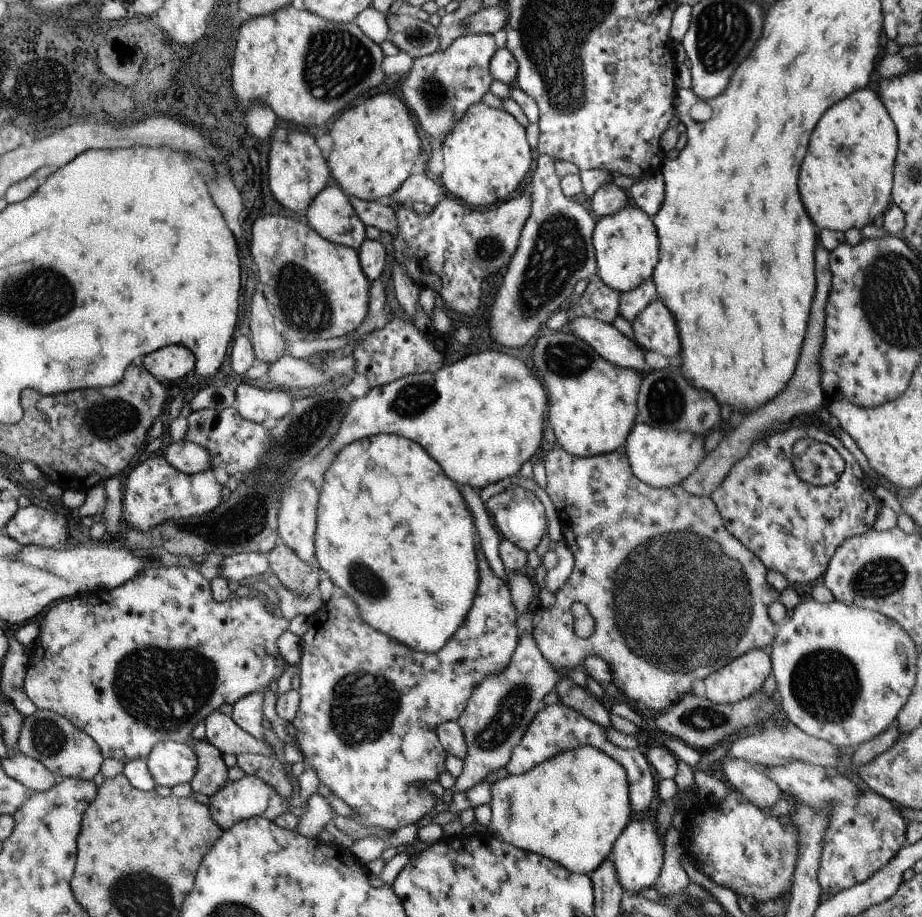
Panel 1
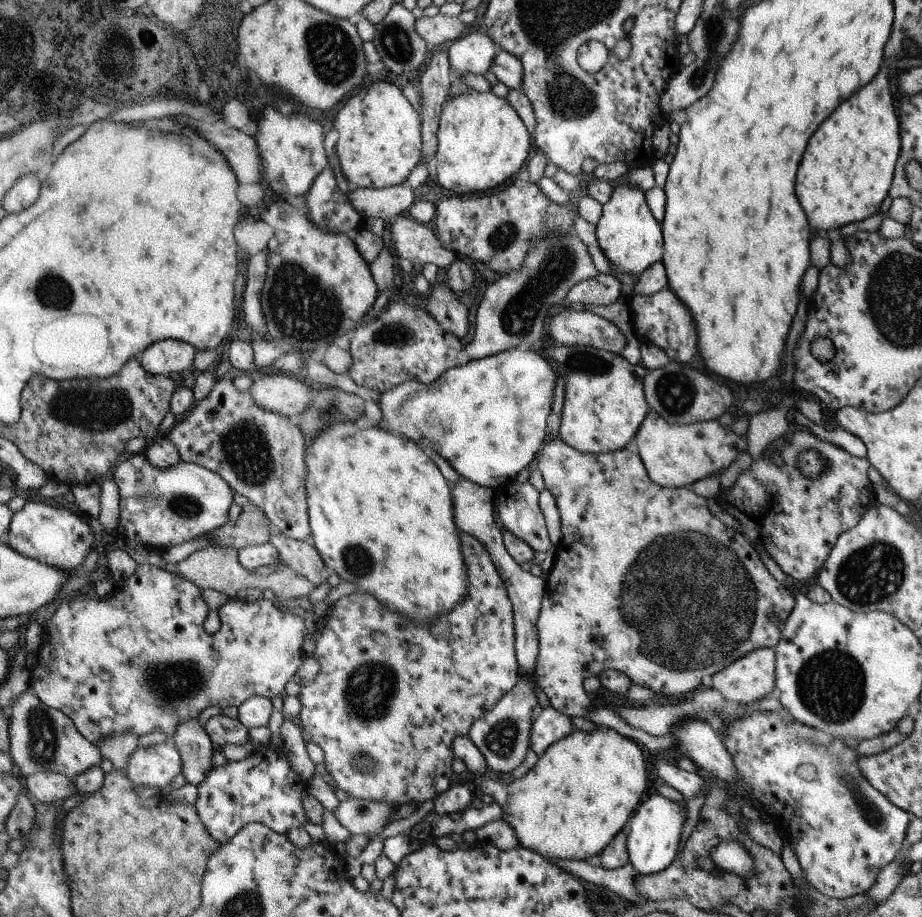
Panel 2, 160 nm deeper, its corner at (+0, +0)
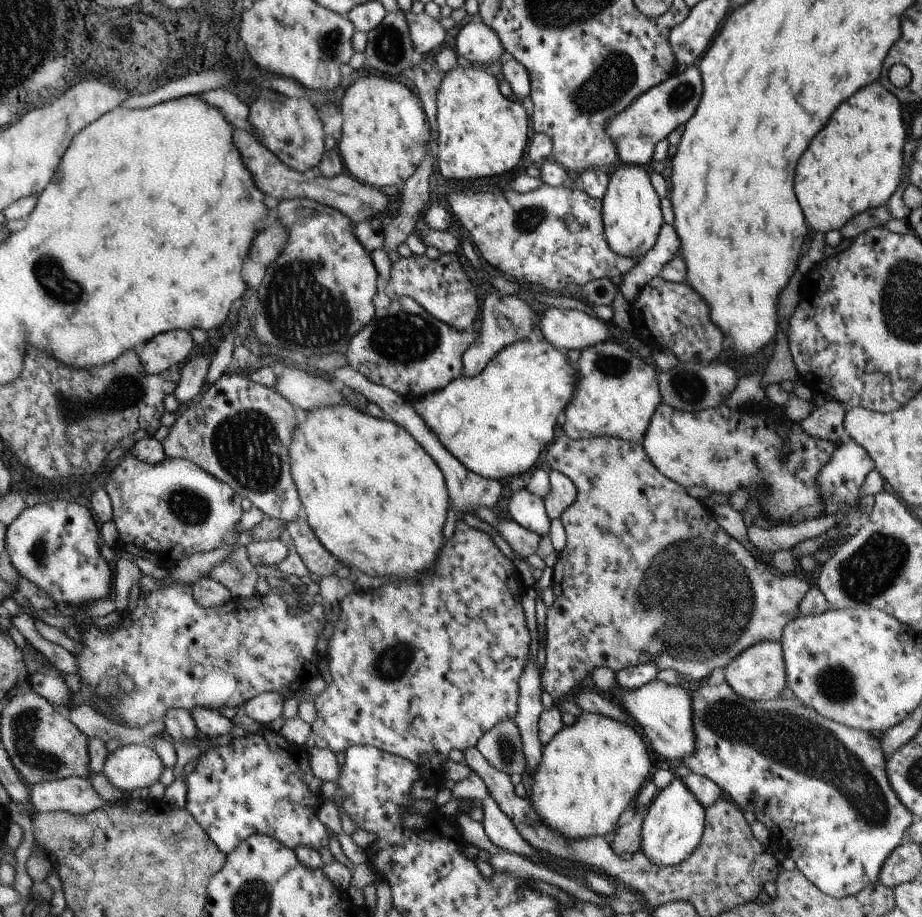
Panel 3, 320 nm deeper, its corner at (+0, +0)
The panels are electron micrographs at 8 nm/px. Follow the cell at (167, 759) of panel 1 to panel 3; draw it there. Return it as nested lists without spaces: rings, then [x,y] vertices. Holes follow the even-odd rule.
[[[128,744],[108,754],[103,773],[118,790],[132,792],[152,787],[165,769],[150,744]]]

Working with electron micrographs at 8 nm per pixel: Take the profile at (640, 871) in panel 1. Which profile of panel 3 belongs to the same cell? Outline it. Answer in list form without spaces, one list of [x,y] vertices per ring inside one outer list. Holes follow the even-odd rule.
[[[677,776],[670,786],[660,790],[658,796],[642,810],[644,822],[640,830],[640,852],[651,862],[656,866],[673,866],[695,853],[706,828],[706,810],[680,777]]]

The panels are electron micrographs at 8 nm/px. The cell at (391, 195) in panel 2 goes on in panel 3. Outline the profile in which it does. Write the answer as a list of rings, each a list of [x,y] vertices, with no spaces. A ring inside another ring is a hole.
[[[235,130],[235,143],[244,159],[247,159],[248,170],[255,176],[256,186],[270,198],[280,201],[285,199],[310,199],[324,203],[326,206],[335,207],[343,211],[352,222],[360,222],[370,217],[382,217],[388,212],[388,198],[378,188],[368,185],[354,178],[348,172],[336,176],[315,176],[311,173],[301,173],[282,162],[270,149],[250,136],[248,131]]]

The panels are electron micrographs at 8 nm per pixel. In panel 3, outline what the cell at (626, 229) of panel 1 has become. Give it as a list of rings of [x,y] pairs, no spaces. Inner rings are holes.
[[[620,163],[608,173],[609,183],[602,198],[603,227],[607,242],[616,254],[642,258],[654,248],[662,228],[660,198],[650,184],[648,172],[642,165]]]

